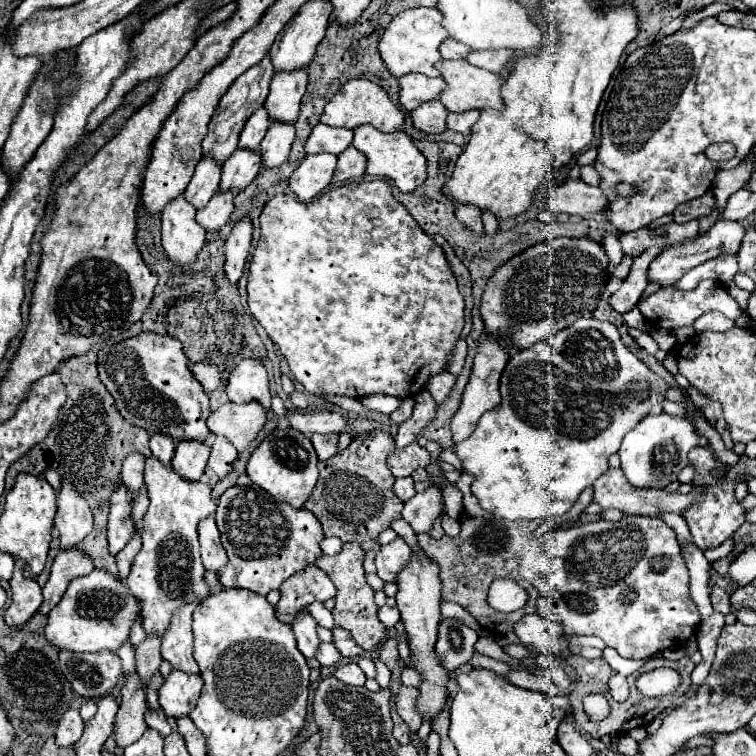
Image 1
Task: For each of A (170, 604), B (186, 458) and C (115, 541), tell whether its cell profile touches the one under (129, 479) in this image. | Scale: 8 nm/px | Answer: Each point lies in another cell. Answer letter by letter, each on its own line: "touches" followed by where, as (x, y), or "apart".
A: touches (143, 471)
B: apart
C: touches (127, 488)

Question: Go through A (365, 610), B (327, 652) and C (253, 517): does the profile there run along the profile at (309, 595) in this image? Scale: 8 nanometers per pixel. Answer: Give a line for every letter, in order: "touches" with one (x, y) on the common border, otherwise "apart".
A: touches (325, 573)
B: apart
C: touches (295, 574)

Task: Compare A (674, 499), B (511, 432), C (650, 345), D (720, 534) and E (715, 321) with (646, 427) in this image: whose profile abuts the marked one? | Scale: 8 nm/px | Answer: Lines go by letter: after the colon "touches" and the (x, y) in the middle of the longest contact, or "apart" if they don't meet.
A: touches (636, 485)
B: touches (635, 426)
C: apart
D: touches (691, 450)
E: apart

